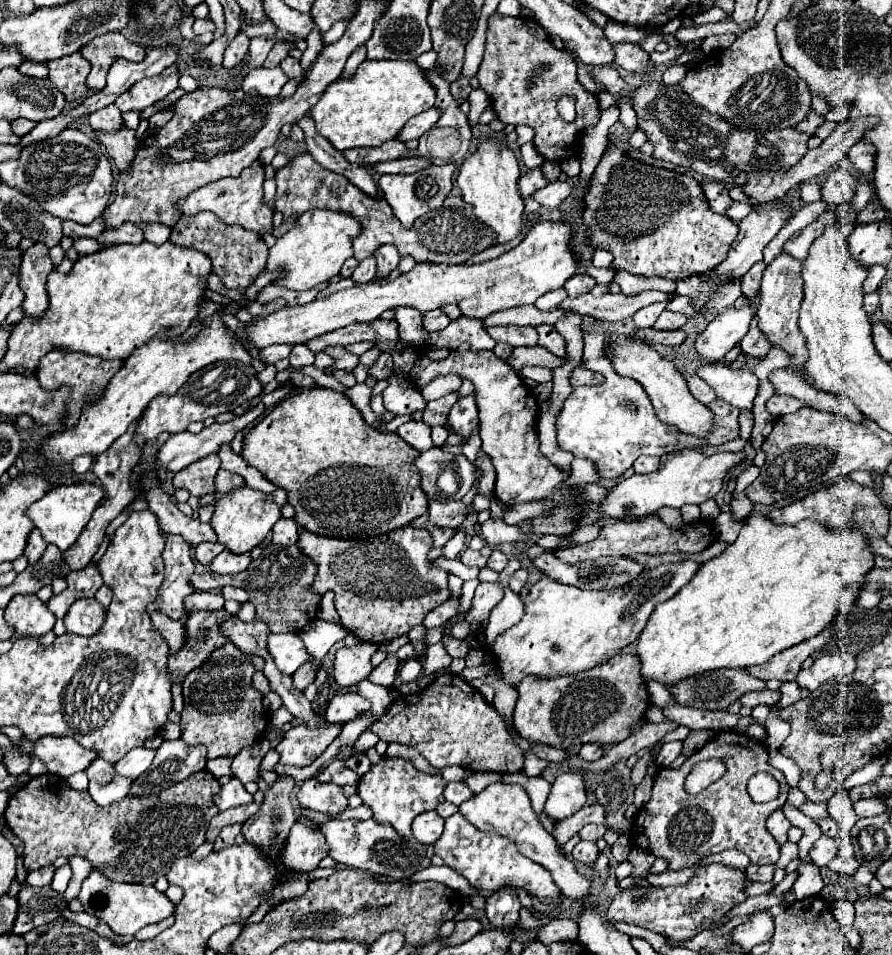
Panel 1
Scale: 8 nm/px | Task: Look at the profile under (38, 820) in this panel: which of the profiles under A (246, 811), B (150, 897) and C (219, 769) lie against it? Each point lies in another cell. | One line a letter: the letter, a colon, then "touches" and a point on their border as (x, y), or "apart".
A: touches (208, 826)
B: touches (119, 880)
C: touches (211, 773)

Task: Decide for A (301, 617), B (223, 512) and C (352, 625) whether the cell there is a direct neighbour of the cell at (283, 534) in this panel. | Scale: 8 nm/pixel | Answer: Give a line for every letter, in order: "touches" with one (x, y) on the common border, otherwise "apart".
A: touches (284, 544)
B: touches (274, 523)
C: touches (298, 535)

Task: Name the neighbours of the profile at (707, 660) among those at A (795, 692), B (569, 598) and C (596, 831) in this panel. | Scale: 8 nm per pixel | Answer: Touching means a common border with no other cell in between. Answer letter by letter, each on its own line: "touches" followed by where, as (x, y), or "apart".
A: apart
B: touches (666, 600)
C: apart

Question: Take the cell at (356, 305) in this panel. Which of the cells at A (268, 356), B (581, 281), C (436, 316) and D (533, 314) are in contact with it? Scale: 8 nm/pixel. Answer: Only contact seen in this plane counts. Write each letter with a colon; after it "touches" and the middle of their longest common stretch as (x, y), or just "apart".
A: touches (276, 343)
B: touches (568, 278)
C: touches (432, 310)
D: touches (507, 309)

